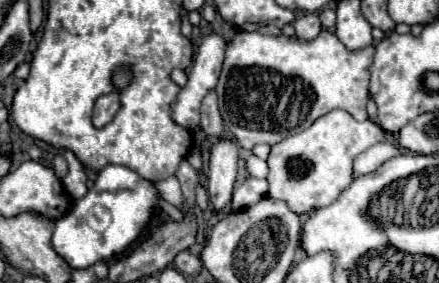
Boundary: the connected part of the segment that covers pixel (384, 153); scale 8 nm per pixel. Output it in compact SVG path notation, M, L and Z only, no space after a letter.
M381 142L381 144L375 144L373 148L367 148L365 152L361 152L359 156L355 156L355 162L353 162L353 170L355 170L355 176L361 176L361 174L369 174L369 172L375 172L385 160L393 158L393 156L399 156L401 150L387 144L387 142Z

